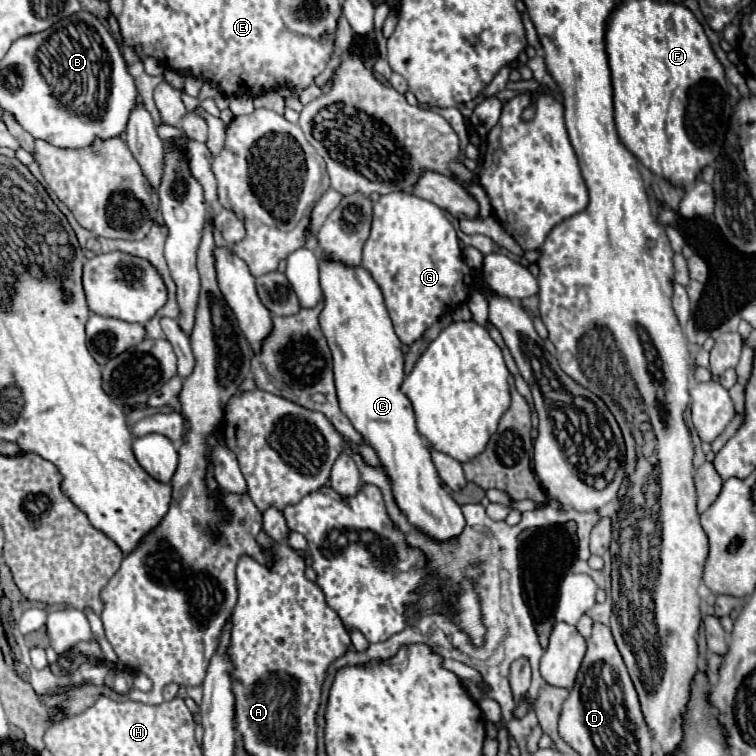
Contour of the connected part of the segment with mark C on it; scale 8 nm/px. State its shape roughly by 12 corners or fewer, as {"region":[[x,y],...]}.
{"region":[[322,260],[340,410],[408,522],[460,536],[400,392],[402,342],[362,266]]}

